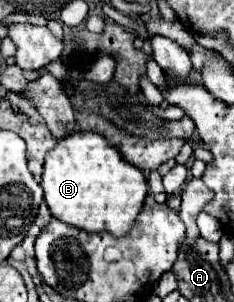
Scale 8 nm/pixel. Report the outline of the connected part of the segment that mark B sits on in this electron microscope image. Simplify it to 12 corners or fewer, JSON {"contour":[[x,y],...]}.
{"contour":[[95,131],[45,157],[53,217],[127,235],[147,179]]}

